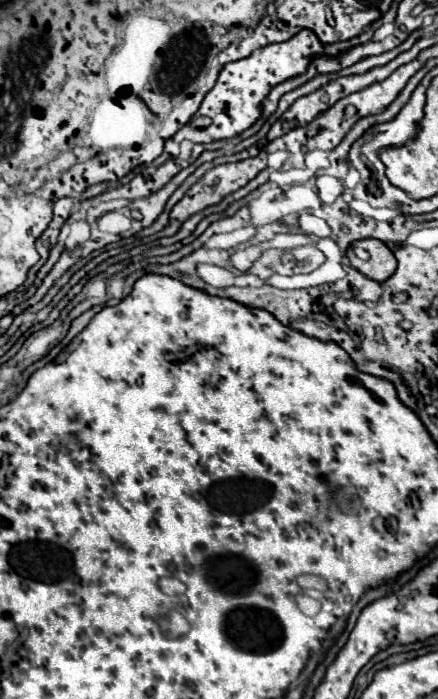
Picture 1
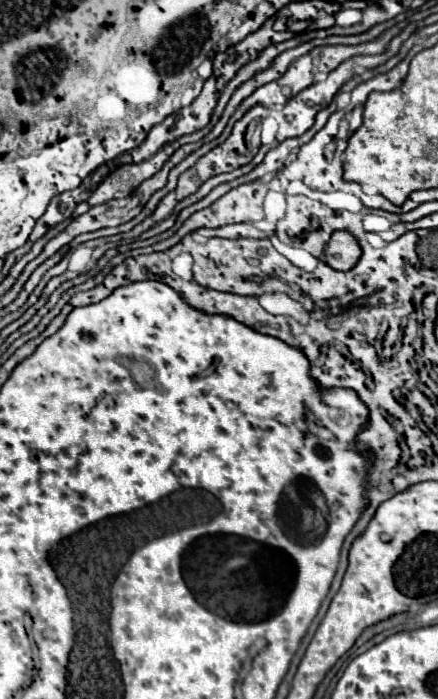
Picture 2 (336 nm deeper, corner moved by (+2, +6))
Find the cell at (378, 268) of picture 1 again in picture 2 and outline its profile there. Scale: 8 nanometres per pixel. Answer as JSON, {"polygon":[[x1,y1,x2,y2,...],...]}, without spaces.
{"polygon":[[347,230,333,232,329,244,325,246,323,260,335,270,351,270,361,258,359,240]]}

